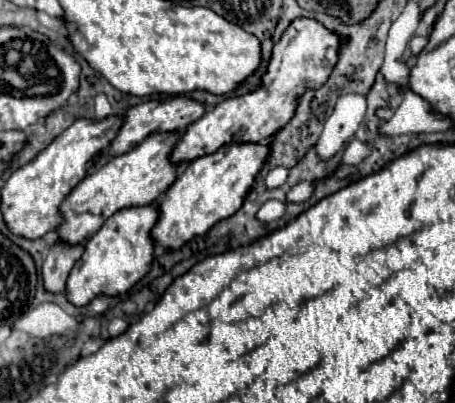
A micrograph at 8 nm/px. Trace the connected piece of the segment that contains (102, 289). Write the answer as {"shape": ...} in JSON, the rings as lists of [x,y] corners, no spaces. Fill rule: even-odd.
{"shape":[[[138,206],[124,208],[110,216],[104,226],[84,244],[84,254],[72,268],[66,284],[66,298],[74,306],[88,306],[98,296],[122,296],[126,294],[138,280],[142,280],[152,264],[154,244],[150,238],[150,230],[158,220],[158,212],[154,206]]]}

